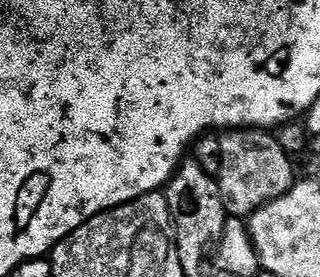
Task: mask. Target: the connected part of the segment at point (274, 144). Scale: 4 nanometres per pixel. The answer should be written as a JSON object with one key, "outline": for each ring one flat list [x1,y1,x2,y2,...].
{"outline":[[232,128,220,137,223,139,219,142,220,162,219,170,217,169,217,181,221,188,223,207,227,210,228,215,242,220,246,219,265,204,285,196,285,192,291,190,293,185,293,177,291,178,292,155,287,153,282,141,276,135,274,138,271,134,274,133,263,128]]}

